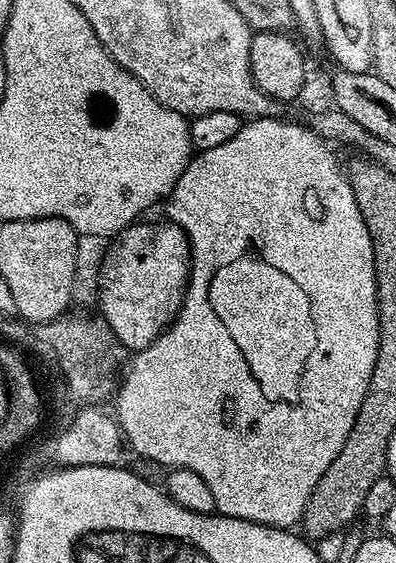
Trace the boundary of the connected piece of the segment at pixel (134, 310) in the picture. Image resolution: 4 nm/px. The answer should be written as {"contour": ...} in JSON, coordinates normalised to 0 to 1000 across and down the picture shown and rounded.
{"contour":[[[419,389],[407,391],[361,391],[303,409],[268,437],[253,481],[245,547],[301,609],[328,623],[369,620],[439,572],[470,522],[470,503],[480,497],[480,426],[452,400]]]}

